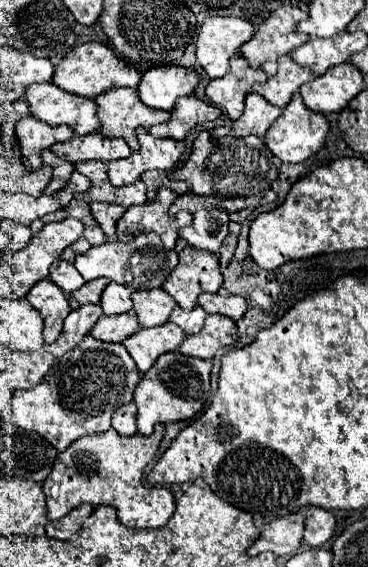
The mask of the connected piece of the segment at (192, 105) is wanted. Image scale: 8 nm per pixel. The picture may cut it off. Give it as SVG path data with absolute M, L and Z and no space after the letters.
M196 95L180 97L170 113L172 113L172 117L170 117L168 123L156 125L158 137L186 139L186 135L196 127L196 123L214 121L222 115L222 111L216 105L206 103L206 101L198 99Z

